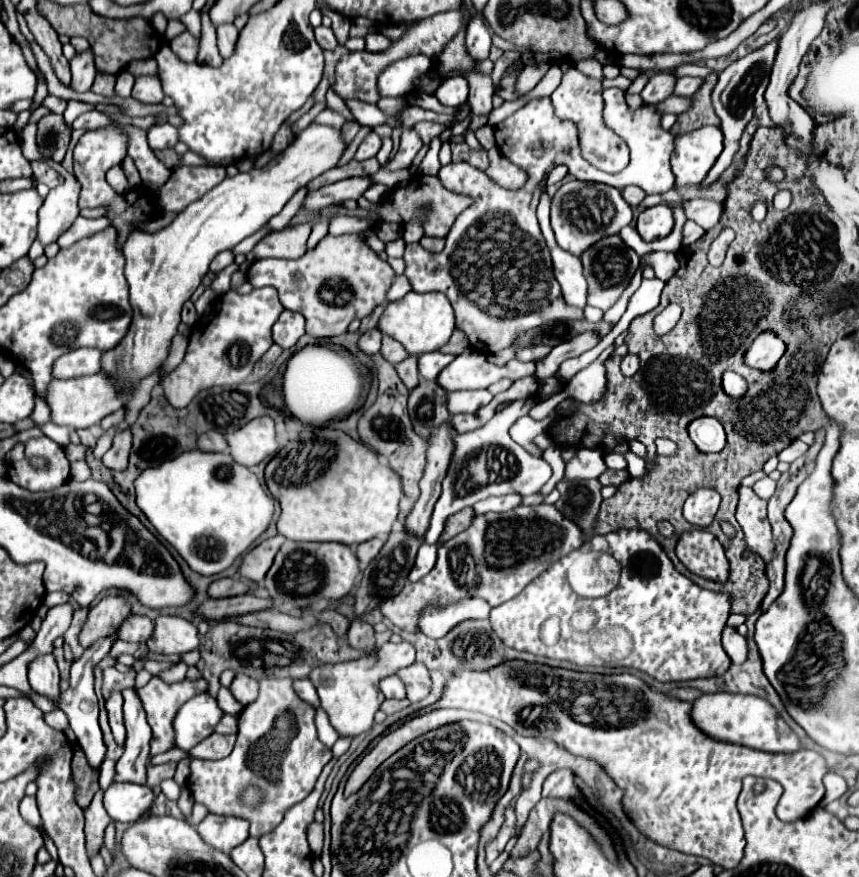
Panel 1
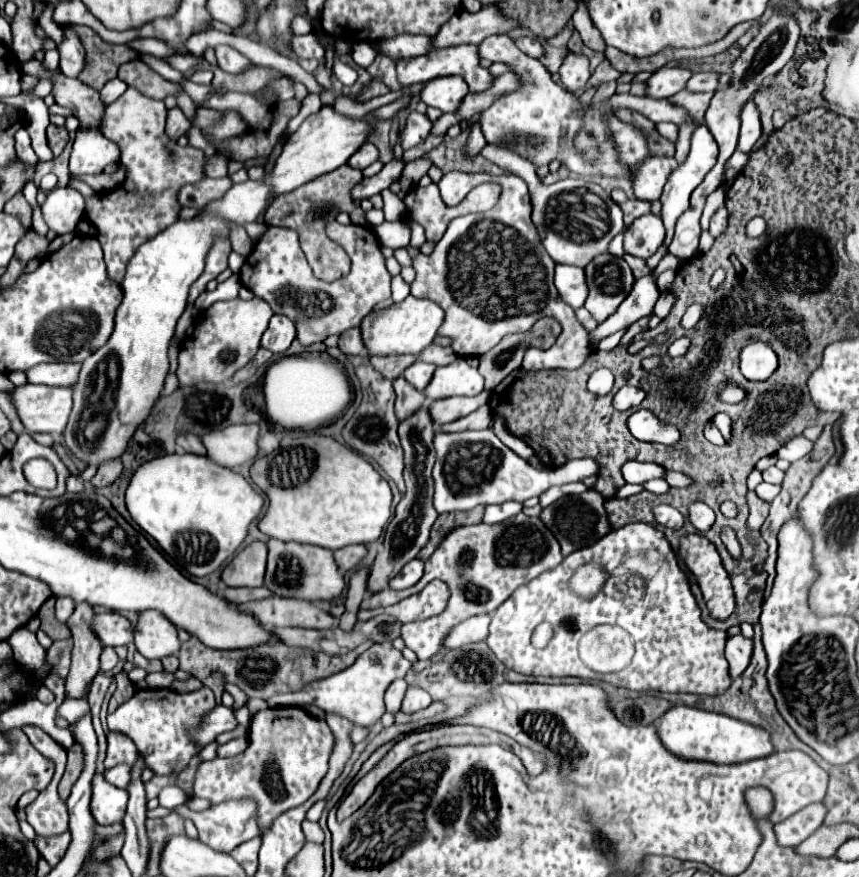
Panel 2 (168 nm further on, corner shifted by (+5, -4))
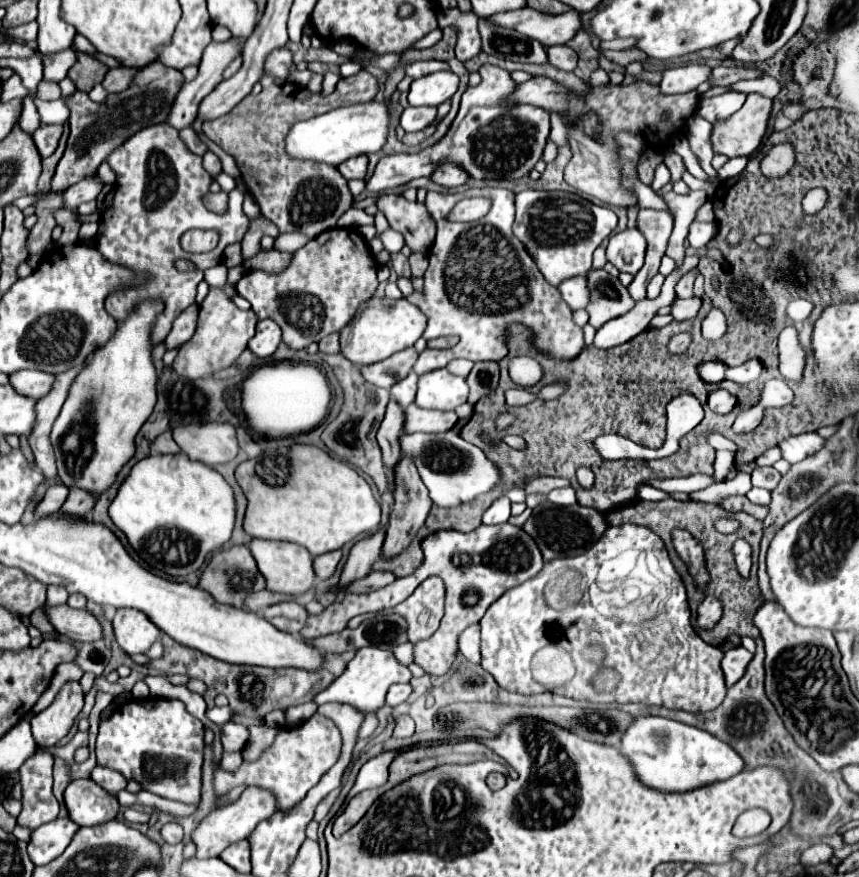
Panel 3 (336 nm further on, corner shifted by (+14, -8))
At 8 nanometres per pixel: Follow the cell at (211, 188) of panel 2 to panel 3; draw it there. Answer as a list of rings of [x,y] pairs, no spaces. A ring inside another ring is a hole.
[[[221,191],[221,193],[209,193],[209,195],[205,195],[205,207],[209,209],[209,211],[213,211],[213,213],[225,213],[227,211],[227,195]]]

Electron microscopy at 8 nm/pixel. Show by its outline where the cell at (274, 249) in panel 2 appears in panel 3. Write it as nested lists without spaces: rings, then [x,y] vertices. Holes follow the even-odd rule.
[[[349,227],[349,229],[329,229],[317,239],[311,239],[305,247],[293,253],[291,265],[279,273],[279,275],[267,275],[263,271],[249,271],[245,277],[235,285],[235,291],[245,297],[251,303],[251,309],[259,319],[273,319],[281,331],[283,331],[283,341],[291,349],[305,349],[309,343],[323,339],[329,333],[341,331],[355,315],[357,307],[367,301],[375,289],[377,289],[377,263],[363,239],[363,235]]]

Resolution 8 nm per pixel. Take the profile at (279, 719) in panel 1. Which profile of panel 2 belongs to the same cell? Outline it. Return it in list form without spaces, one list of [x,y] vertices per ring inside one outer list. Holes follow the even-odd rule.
[[[268,707],[252,715],[250,733],[248,733],[248,747],[236,757],[230,759],[212,759],[206,763],[200,763],[196,775],[194,775],[194,797],[208,799],[212,805],[230,801],[230,799],[254,799],[258,807],[258,827],[260,833],[264,833],[276,817],[280,817],[284,811],[302,805],[318,787],[320,779],[326,775],[328,769],[328,757],[334,747],[334,739],[330,733],[330,727],[326,721],[318,721],[312,715],[308,715],[300,707]]]

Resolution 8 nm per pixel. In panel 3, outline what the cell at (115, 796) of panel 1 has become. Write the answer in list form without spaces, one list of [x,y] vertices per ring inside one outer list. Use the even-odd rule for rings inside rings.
[[[93,779],[71,781],[63,797],[69,817],[81,827],[107,823],[119,813],[119,801],[93,783]]]

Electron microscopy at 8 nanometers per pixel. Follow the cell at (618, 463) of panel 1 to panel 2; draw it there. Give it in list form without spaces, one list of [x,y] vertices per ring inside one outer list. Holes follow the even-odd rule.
[[[626,461],[622,467],[622,477],[626,483],[642,483],[646,479],[654,479],[654,477],[662,477],[664,469],[656,463],[640,463],[640,461]]]

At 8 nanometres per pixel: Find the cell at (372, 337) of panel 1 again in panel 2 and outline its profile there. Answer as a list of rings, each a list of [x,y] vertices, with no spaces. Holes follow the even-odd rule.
[[[354,327],[350,331],[344,331],[340,335],[340,341],[338,341],[338,347],[342,353],[346,355],[364,355],[366,353],[366,347],[362,343],[362,333],[360,333],[360,327]]]

